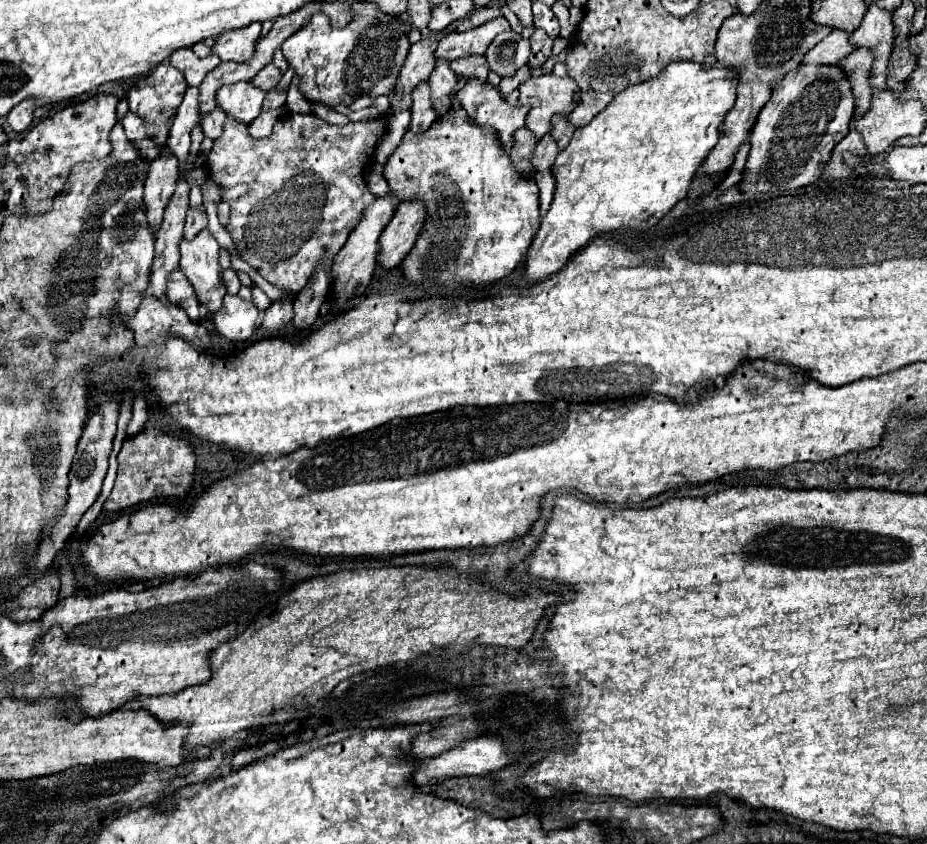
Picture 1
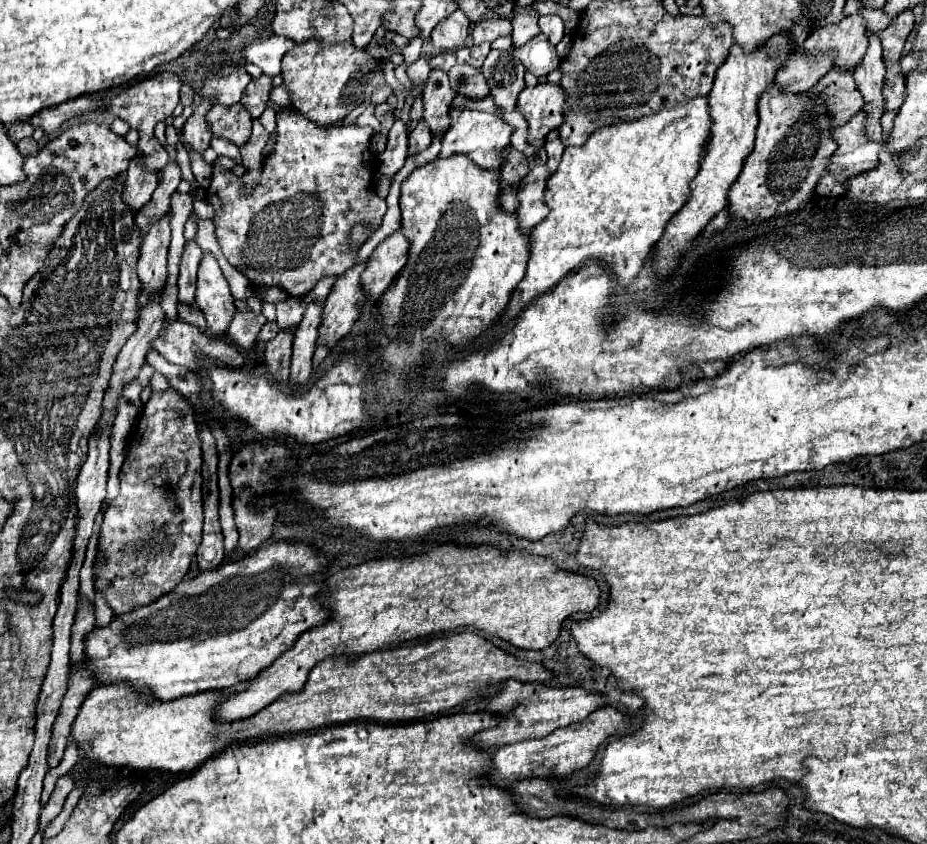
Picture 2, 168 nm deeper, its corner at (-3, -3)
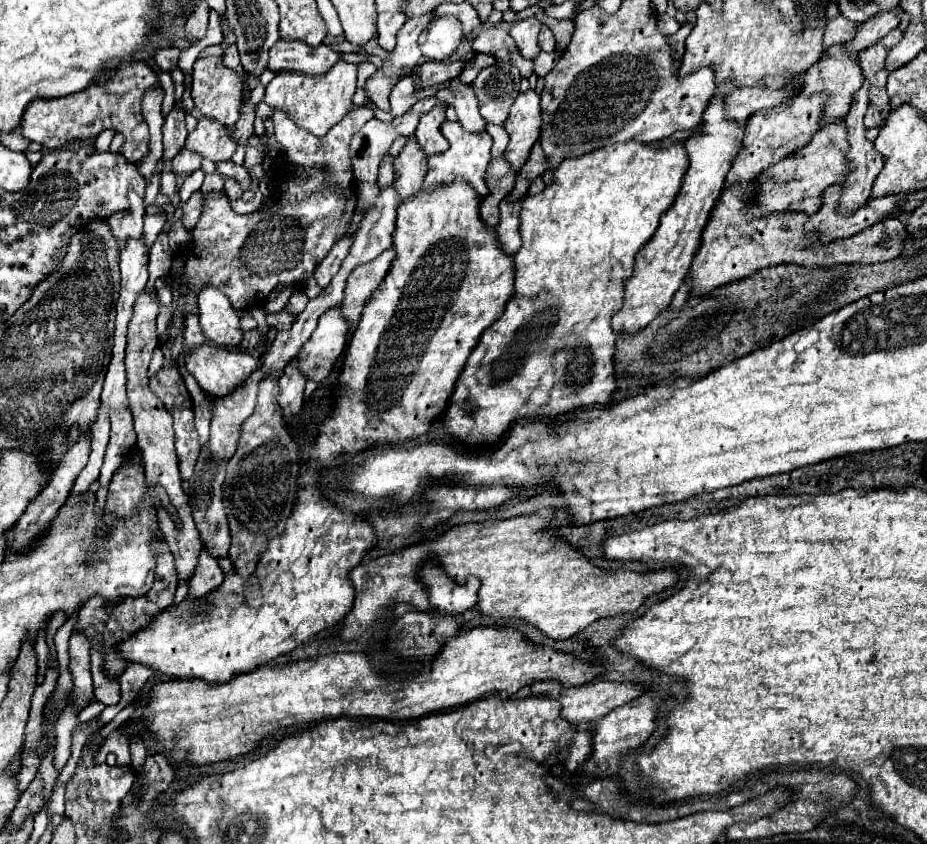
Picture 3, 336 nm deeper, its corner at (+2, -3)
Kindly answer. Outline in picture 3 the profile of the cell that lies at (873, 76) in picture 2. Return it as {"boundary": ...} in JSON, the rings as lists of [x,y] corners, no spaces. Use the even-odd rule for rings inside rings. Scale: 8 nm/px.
{"boundary":[[[863,81],[861,89],[853,93],[851,109],[849,109],[847,117],[845,117],[845,123],[847,123],[847,127],[849,127],[849,137],[847,137],[847,139],[849,139],[849,145],[851,145],[851,149],[849,149],[851,175],[849,175],[849,179],[845,179],[845,183],[841,183],[841,185],[845,187],[845,191],[841,193],[841,201],[839,201],[839,203],[841,203],[841,211],[845,211],[845,213],[849,213],[849,211],[861,207],[861,203],[865,203],[865,201],[869,199],[873,181],[875,181],[875,177],[879,175],[879,171],[881,171],[881,167],[883,167],[883,159],[881,159],[879,151],[875,149],[873,141],[869,141],[867,135],[865,135],[867,129],[865,129],[865,125],[863,125],[863,117],[865,117],[865,111],[867,111],[867,109],[869,109],[869,83]]]}

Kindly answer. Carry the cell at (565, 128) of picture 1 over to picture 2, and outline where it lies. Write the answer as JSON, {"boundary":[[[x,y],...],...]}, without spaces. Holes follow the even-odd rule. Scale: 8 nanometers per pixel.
{"boundary":[[[554,137],[552,141],[546,141],[544,149],[546,149],[546,153],[548,153],[548,163],[546,163],[546,167],[548,167],[550,173],[554,173],[556,167],[560,165],[560,157],[562,157],[564,145],[562,145],[562,141],[560,141],[558,137]]]}

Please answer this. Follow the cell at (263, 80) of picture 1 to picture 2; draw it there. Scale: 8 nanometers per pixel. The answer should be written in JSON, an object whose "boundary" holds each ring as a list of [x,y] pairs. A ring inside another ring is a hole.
{"boundary":[[[262,75],[260,79],[252,79],[240,99],[240,103],[248,109],[252,119],[258,119],[262,111],[268,107],[268,97],[272,89],[272,77]]]}

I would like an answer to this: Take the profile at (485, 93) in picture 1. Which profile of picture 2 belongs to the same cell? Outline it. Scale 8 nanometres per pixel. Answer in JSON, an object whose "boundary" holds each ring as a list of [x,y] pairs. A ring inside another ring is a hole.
{"boundary":[[[452,109],[450,111],[450,127],[442,137],[442,149],[438,157],[452,157],[452,155],[468,155],[478,167],[500,171],[502,165],[502,151],[510,143],[512,127],[502,121],[498,115],[490,115],[484,111],[470,111],[470,109]]]}

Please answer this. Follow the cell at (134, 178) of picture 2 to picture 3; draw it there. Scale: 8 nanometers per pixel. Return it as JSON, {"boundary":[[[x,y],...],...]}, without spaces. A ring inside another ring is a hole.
{"boundary":[[[129,189],[129,211],[117,211],[107,221],[113,229],[113,235],[119,239],[119,247],[125,247],[127,237],[139,237],[143,231],[145,219],[145,203],[143,199]]]}

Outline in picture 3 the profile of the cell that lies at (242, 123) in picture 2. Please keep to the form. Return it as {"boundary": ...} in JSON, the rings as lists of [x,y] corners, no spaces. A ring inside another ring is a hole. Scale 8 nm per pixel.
{"boundary":[[[199,119],[195,131],[189,133],[185,145],[191,151],[201,153],[203,157],[209,157],[211,161],[221,161],[221,159],[231,159],[231,155],[237,149],[237,141],[229,135],[229,129],[215,119]]]}

